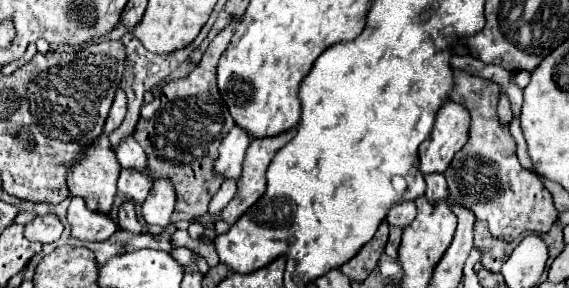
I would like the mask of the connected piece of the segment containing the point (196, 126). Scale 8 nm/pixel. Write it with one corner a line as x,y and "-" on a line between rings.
234,22
228,24
206,48
200,64
186,76
178,80
170,80
162,88
162,106
154,114
154,118
140,118
136,126
134,140
142,144
148,154
148,168
154,176
170,178
176,186
178,202
176,202
176,218
194,222
200,216
208,214
208,204
212,196
222,186
224,178
214,172
214,162
218,158
218,148
222,138
236,126
234,118
224,106
216,84
216,68
222,52
228,48
230,38
234,34

